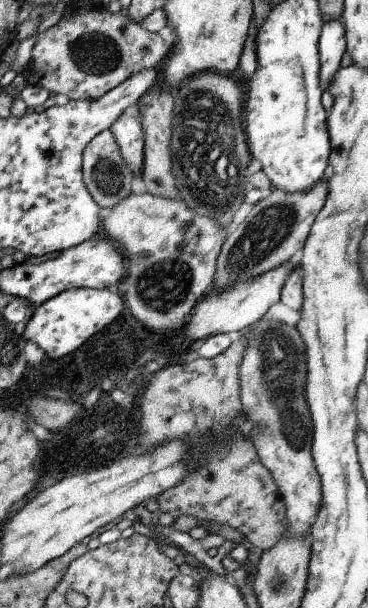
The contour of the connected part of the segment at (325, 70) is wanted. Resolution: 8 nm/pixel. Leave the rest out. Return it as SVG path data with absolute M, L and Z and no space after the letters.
M342 17L333 21L324 21L319 45L320 61L324 66L320 71L321 85L327 90L335 73L341 68L341 59L347 51L345 23Z

